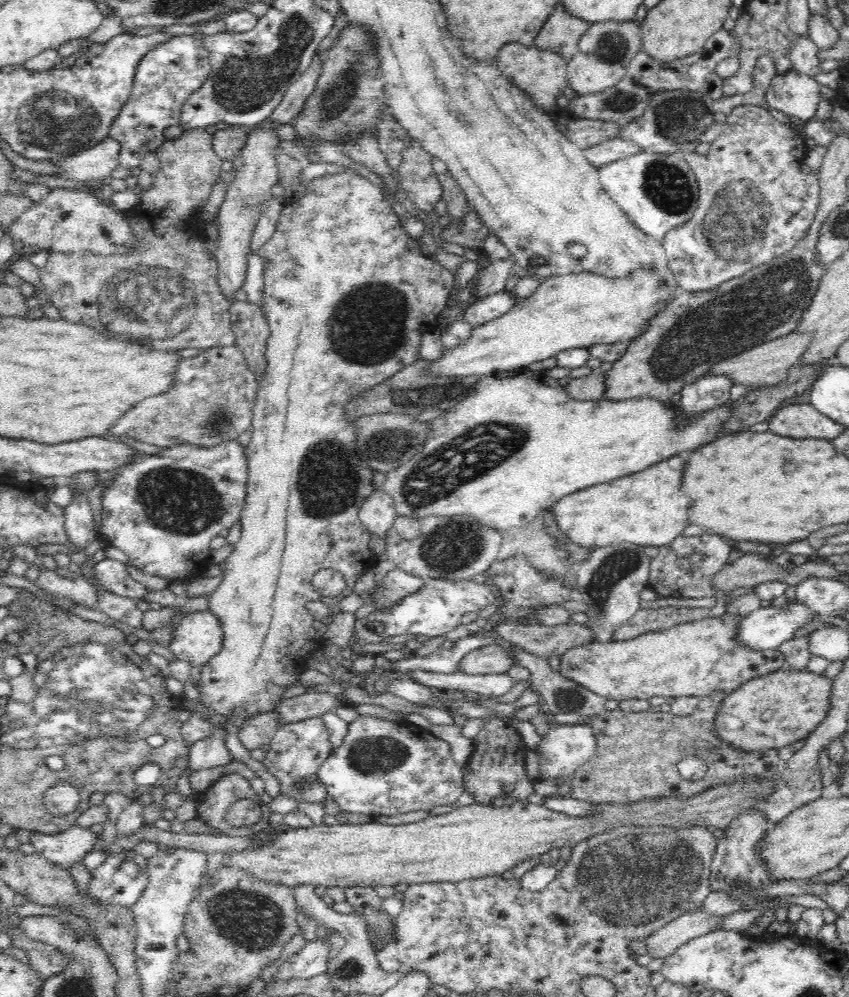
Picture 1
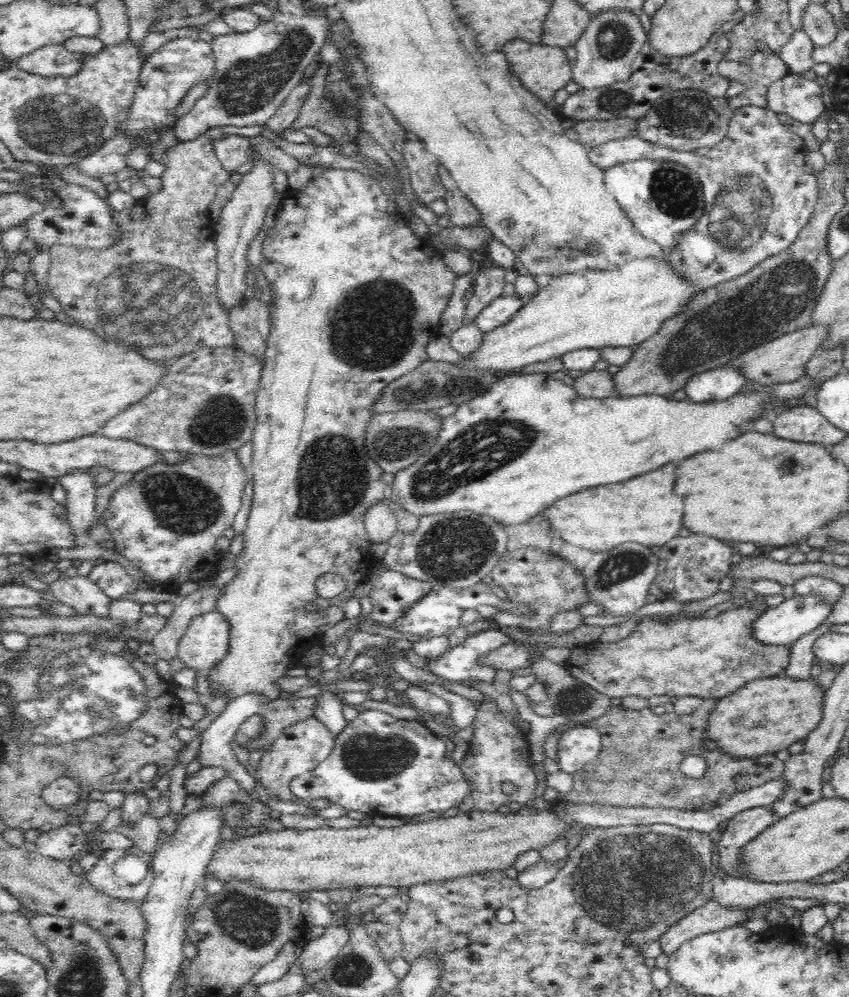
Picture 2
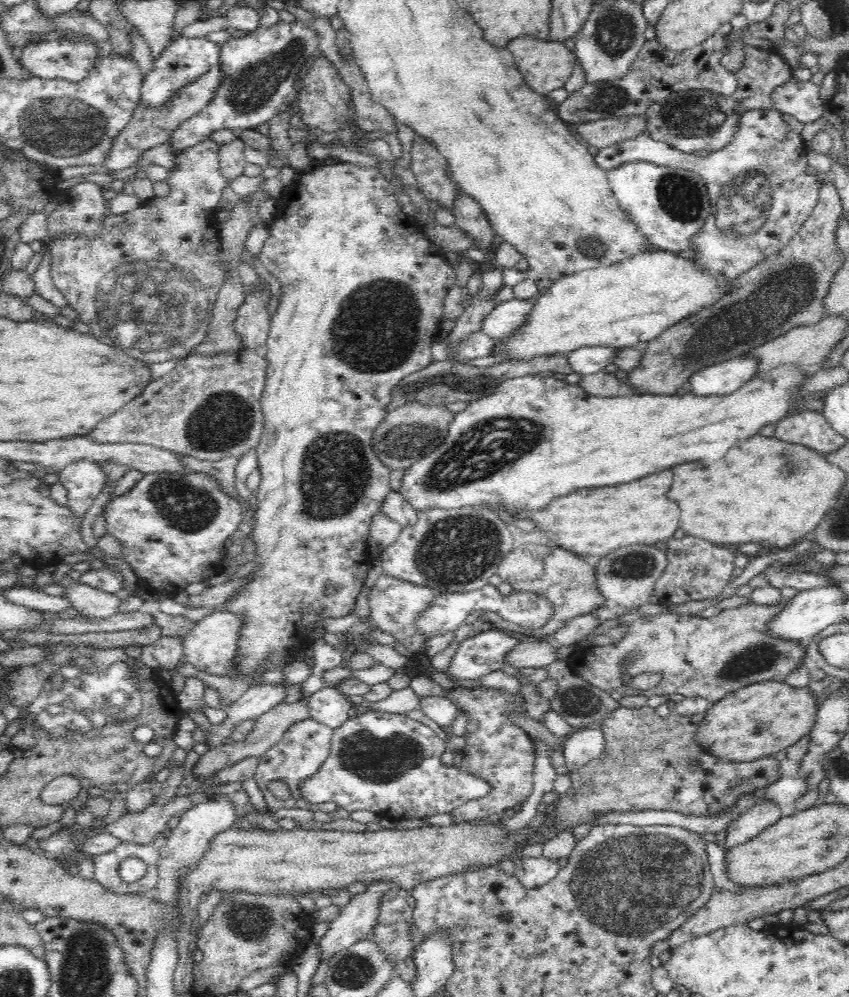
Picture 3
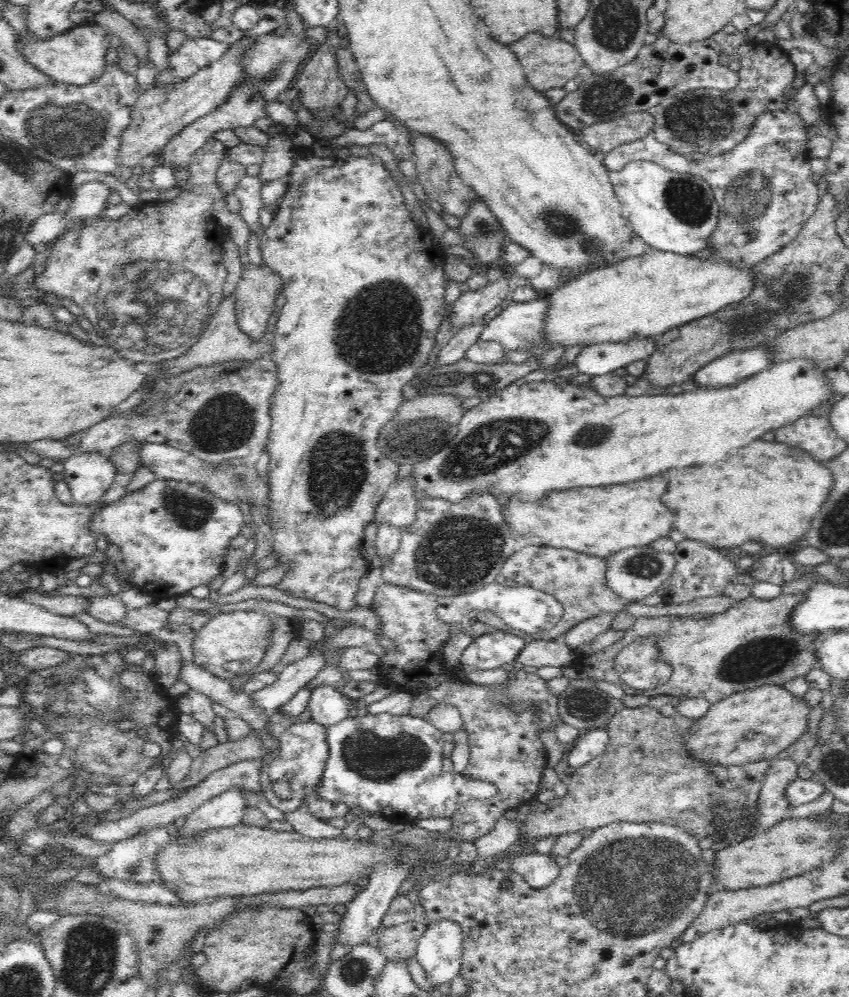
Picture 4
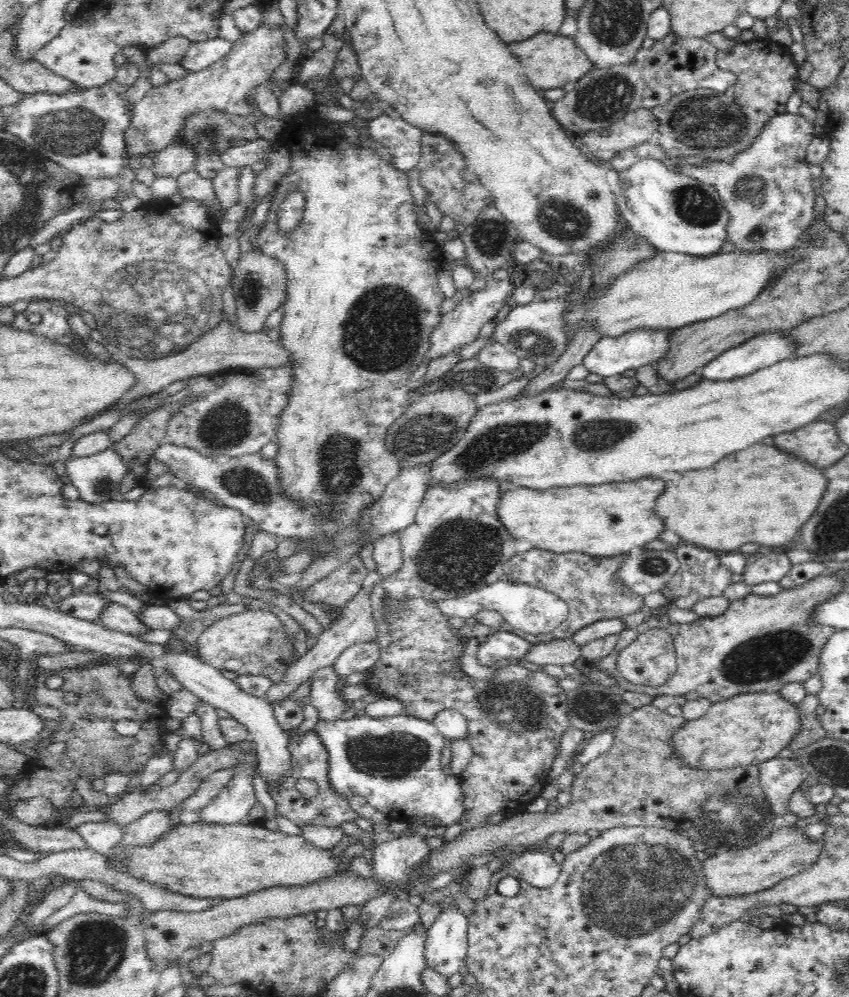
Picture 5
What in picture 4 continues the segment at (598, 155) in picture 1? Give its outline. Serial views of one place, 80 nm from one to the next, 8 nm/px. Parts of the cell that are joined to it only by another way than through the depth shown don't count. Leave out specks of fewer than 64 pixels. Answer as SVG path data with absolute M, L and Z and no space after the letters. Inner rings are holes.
M775 110L759 114L746 138L718 156L706 154L702 160L694 160L670 150L668 145L648 135L607 152L603 165L609 171L617 171L629 162L648 160L674 172L700 175L710 184L714 198L720 204L720 224L716 226L713 239L708 240L712 252L710 261L746 268L772 257L790 244L816 212L821 196L808 163L807 128L794 110Z

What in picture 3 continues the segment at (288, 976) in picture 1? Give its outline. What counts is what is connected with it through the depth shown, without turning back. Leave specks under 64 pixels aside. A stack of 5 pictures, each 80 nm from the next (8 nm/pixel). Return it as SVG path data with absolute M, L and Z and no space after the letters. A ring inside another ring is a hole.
M370 882L367 884L367 891L353 896L352 900L341 908L339 917L327 923L328 930L326 934L317 943L319 949L319 960L331 959L335 956L342 956L346 952L350 952L353 944L361 942L366 938L370 938L374 925L378 924L378 913L384 898L384 894L392 888L389 882Z

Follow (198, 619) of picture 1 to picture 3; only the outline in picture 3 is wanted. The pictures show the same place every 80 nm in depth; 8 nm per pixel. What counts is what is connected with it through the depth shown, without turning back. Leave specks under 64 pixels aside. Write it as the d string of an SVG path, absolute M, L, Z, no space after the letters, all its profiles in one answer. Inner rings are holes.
M220 610L212 612L195 622L195 627L183 640L183 654L188 656L188 662L202 672L216 674L217 676L233 676L236 672L237 644L242 619L233 612Z

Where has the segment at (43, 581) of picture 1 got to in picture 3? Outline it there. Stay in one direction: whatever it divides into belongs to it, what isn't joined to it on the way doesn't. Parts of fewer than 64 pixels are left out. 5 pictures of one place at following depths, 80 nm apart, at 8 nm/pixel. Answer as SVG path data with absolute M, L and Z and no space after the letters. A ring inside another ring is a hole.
M67 580L64 587L64 595L61 597L84 616L107 619L120 613L121 600L115 594L94 588L80 580Z

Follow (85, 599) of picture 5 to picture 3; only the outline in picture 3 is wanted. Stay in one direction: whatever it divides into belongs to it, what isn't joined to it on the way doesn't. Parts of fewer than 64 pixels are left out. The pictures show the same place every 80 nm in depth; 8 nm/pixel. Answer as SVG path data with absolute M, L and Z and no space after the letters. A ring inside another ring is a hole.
M8 587L2 593L3 597L12 604L19 604L34 610L59 613L71 607L71 604L65 598L48 595L38 588Z

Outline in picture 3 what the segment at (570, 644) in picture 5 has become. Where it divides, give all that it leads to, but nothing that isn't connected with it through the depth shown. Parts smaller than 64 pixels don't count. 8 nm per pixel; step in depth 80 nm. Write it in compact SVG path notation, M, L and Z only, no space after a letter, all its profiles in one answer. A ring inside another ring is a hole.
M520 637L518 646L506 653L506 664L517 669L545 668L548 664L559 661L559 656L556 654L557 649L559 645L551 638L525 639Z

